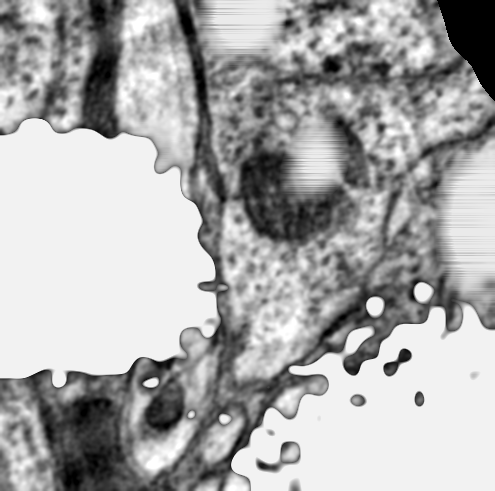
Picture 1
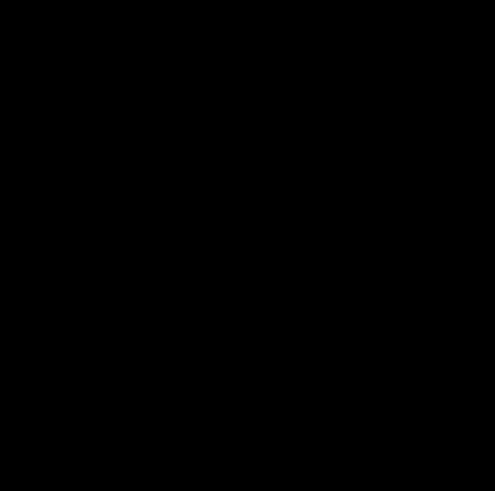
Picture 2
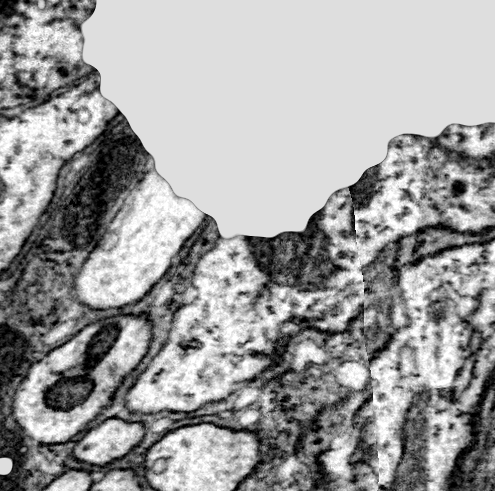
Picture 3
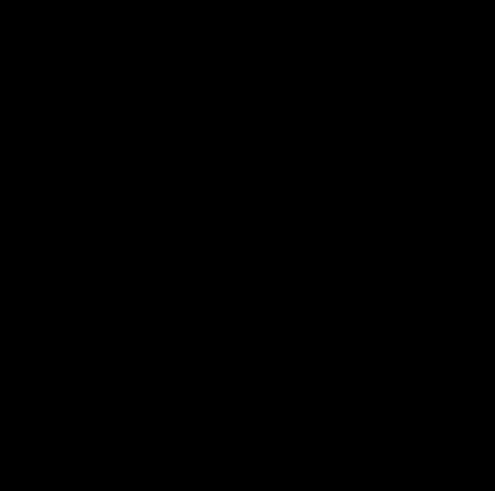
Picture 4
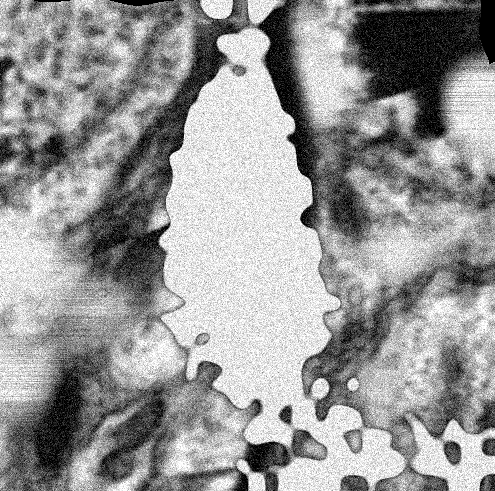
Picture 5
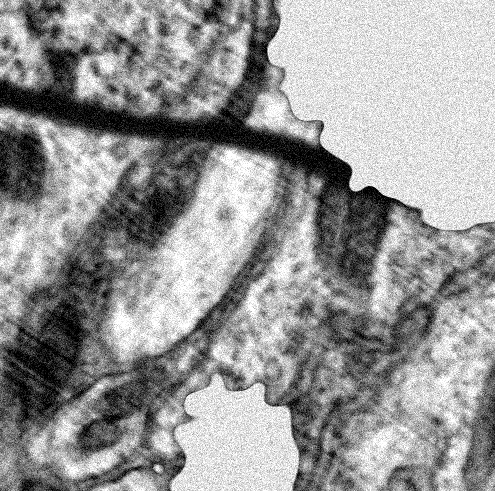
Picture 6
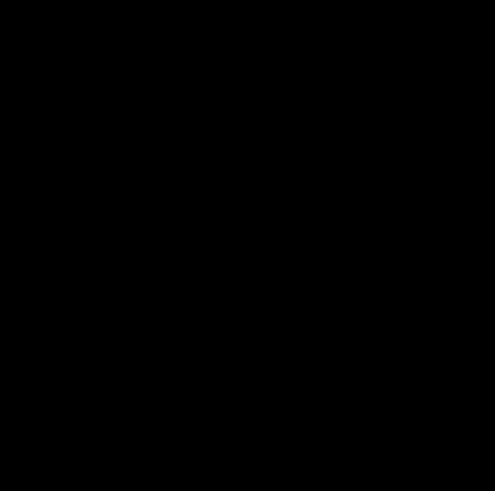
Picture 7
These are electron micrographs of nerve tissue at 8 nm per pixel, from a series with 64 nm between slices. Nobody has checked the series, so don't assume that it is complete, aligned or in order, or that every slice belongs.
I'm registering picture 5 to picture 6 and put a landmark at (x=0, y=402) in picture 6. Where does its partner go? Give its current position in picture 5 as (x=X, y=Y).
(x=11, y=450)

